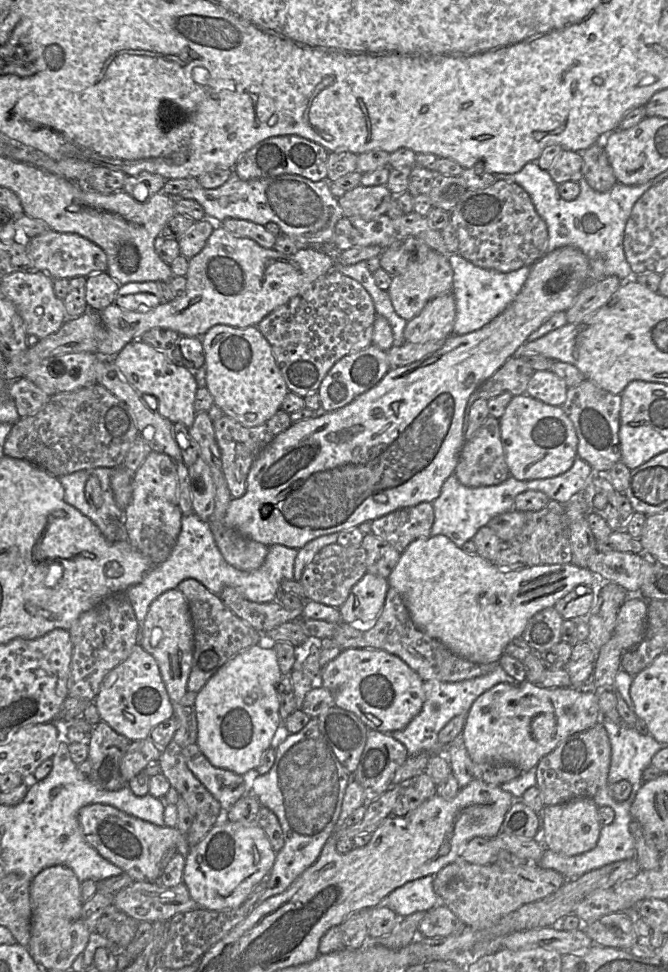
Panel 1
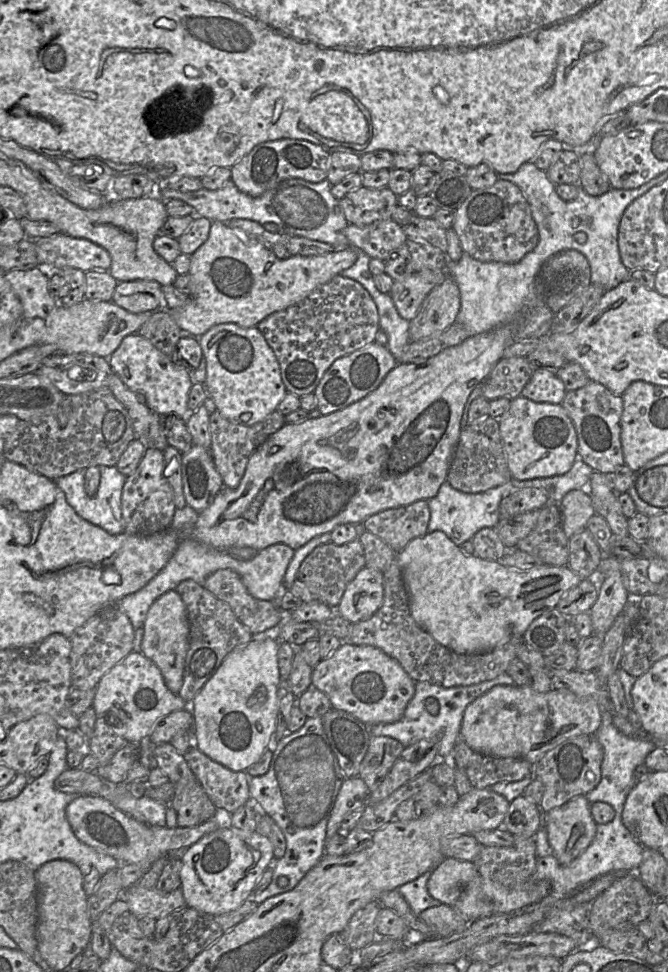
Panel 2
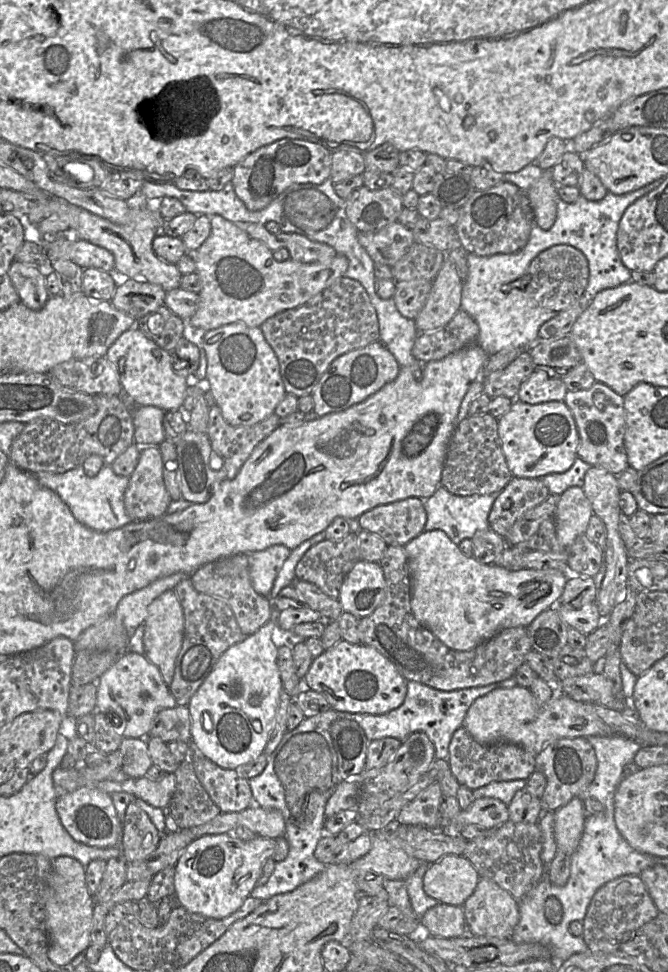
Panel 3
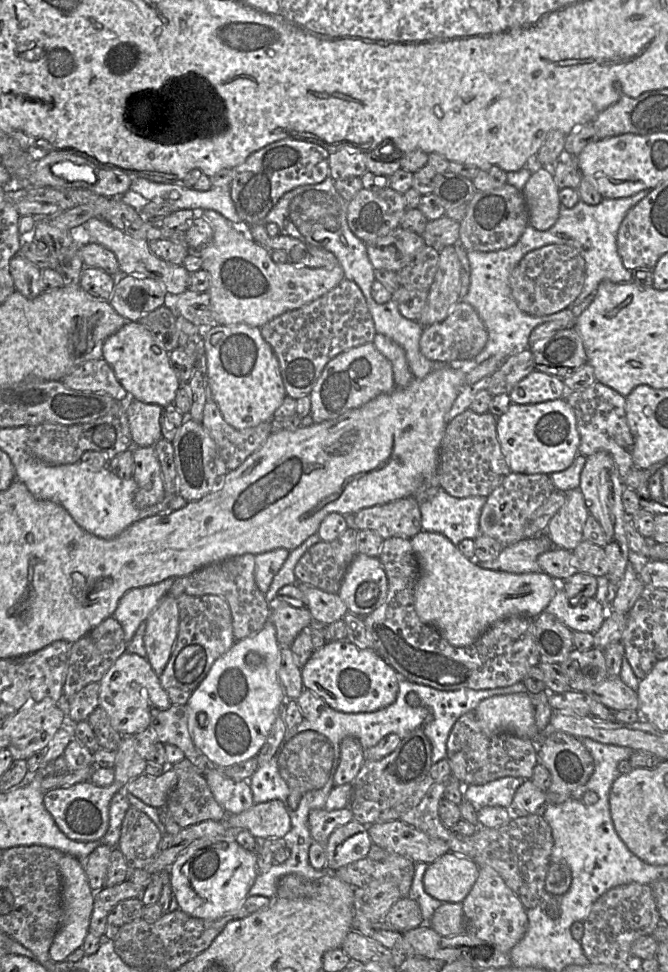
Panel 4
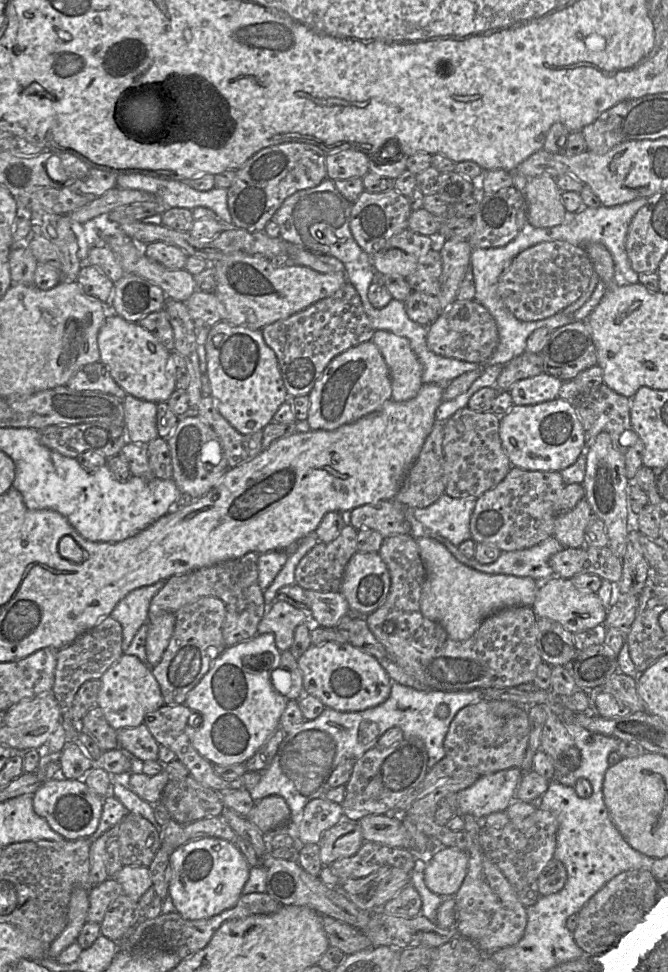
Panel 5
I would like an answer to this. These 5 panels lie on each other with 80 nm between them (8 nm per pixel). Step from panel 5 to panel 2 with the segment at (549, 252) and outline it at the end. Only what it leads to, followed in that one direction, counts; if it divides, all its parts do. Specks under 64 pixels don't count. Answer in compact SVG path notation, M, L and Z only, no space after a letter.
M565 250L549 257L537 276L539 295L556 314L590 284L590 266L576 250Z

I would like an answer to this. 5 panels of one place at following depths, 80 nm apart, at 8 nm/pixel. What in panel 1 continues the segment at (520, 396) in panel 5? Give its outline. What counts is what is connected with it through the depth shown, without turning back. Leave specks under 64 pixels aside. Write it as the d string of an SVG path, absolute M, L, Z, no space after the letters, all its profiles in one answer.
M534 371L526 394L546 404L562 406L566 400L567 390L564 380L552 371Z

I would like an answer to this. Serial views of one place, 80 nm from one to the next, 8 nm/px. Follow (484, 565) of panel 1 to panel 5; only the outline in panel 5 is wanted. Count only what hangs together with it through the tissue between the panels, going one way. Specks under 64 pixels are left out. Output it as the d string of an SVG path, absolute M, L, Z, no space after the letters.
M420 537L416 541L426 569L425 582L420 597L421 613L426 618L439 623L451 639L456 641L469 639L486 617L500 609L514 606L531 607L533 605L542 582L537 582L530 577L483 573L459 562L443 544L434 538Z

